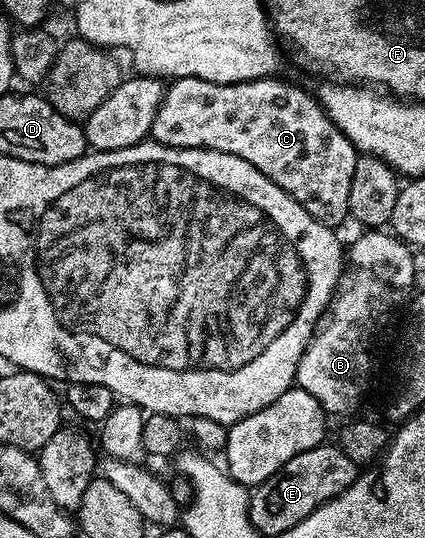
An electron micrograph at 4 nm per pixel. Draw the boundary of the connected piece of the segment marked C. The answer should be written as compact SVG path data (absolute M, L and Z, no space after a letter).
M279 76L258 78L252 82L210 82L200 78L176 78L170 83L159 106L157 116L151 125L150 137L161 144L175 142L175 150L184 150L187 146L223 146L223 150L235 150L243 158L251 158L255 166L263 166L275 182L283 182L287 190L307 202L319 218L339 224L349 214L350 190L353 184L354 166L357 151L350 141L327 116L323 103L314 93L302 90L299 86L290 86L282 82Z

